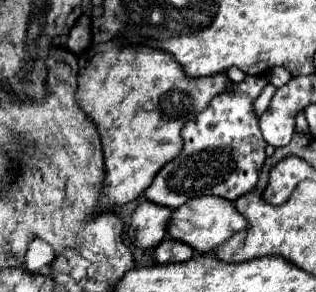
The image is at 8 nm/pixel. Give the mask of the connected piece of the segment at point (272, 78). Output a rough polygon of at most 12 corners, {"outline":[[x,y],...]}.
{"outline":[[271,69],[267,81],[275,87],[291,79],[287,69]]}

